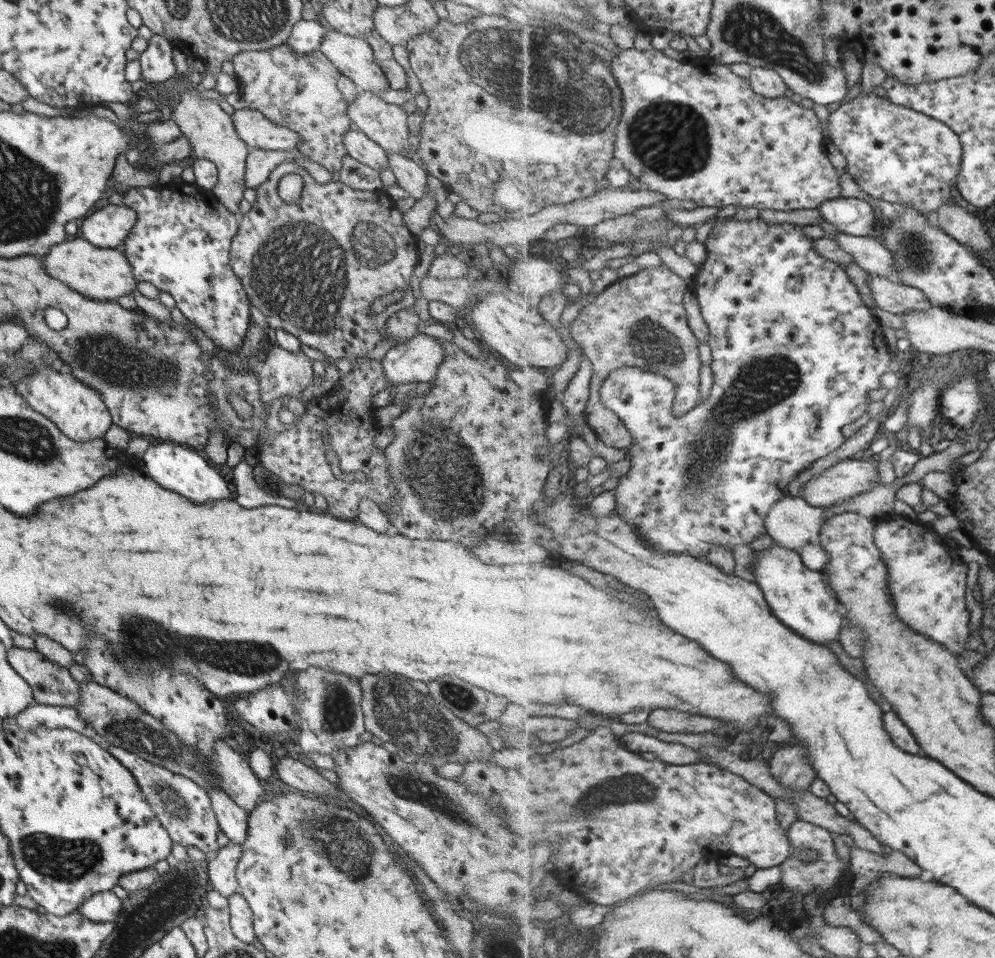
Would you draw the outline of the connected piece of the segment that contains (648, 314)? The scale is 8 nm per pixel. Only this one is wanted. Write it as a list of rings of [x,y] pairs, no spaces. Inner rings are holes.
[[[667,266],[647,267],[633,275],[615,279],[586,305],[569,326],[569,336],[579,344],[582,354],[591,360],[594,373],[589,386],[589,400],[582,416],[593,427],[599,438],[613,448],[632,445],[632,434],[625,423],[614,417],[612,410],[602,401],[601,387],[614,370],[625,366],[638,366],[670,379],[675,388],[672,412],[683,416],[699,405],[701,388],[700,338],[687,324],[685,295],[687,282],[671,272]]]

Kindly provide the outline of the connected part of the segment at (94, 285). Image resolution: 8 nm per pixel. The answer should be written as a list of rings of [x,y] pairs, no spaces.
[[[76,238],[54,244],[39,260],[51,278],[60,280],[67,288],[90,300],[115,302],[136,290],[136,280],[127,259],[114,248],[97,248]]]

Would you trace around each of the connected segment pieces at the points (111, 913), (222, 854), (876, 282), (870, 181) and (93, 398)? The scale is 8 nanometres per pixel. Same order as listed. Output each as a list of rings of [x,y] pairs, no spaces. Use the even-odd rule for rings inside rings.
[[[112,891],[96,892],[92,894],[77,909],[79,916],[91,922],[110,922],[115,919],[121,910],[121,899]]]
[[[229,841],[227,845],[219,847],[216,855],[207,862],[206,873],[212,890],[216,890],[223,897],[239,892],[235,871],[240,852],[240,845]]]
[[[870,274],[870,287],[879,309],[894,315],[909,315],[911,311],[929,311],[933,306],[920,289],[900,284],[886,276]]]
[[[860,93],[829,115],[828,134],[846,158],[846,172],[860,190],[871,198],[888,201],[897,207],[912,206],[930,219],[935,219],[934,213],[955,198],[964,146],[960,136],[943,121],[917,112],[915,109],[895,104],[887,96]]]
[[[35,362],[27,363],[23,380],[10,383],[15,392],[21,395],[35,412],[53,422],[65,437],[75,442],[102,439],[112,420],[98,392],[73,378],[67,371],[57,372],[44,363],[35,365]]]

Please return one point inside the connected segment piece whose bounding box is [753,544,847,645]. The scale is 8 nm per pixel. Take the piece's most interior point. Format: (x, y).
(801, 598)

